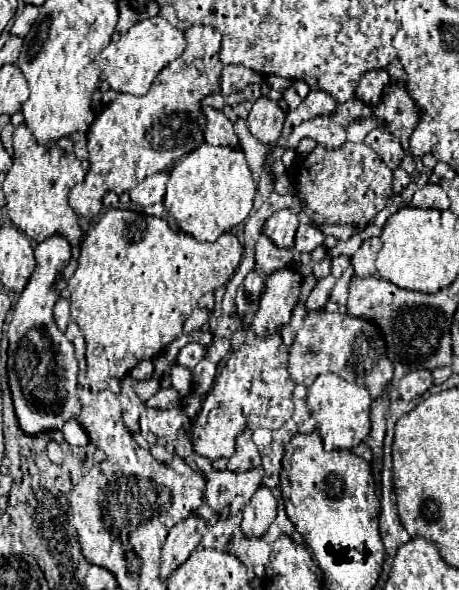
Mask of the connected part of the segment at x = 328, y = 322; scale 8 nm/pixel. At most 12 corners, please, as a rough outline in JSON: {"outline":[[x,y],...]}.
{"outline":[[311,310],[289,348],[289,376],[325,372],[383,396],[393,378],[373,324]]}

